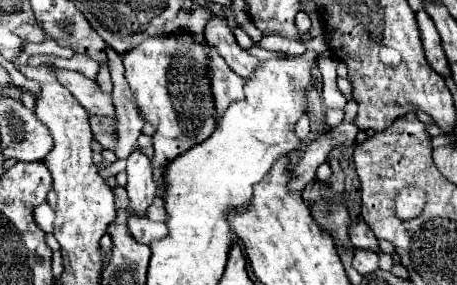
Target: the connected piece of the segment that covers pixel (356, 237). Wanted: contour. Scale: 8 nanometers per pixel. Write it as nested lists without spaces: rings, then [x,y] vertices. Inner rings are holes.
[[[365,221],[349,223],[349,239],[351,239],[353,247],[357,247],[357,249],[371,249],[371,251],[379,253],[377,237],[373,235],[373,231],[369,229],[369,225]]]

